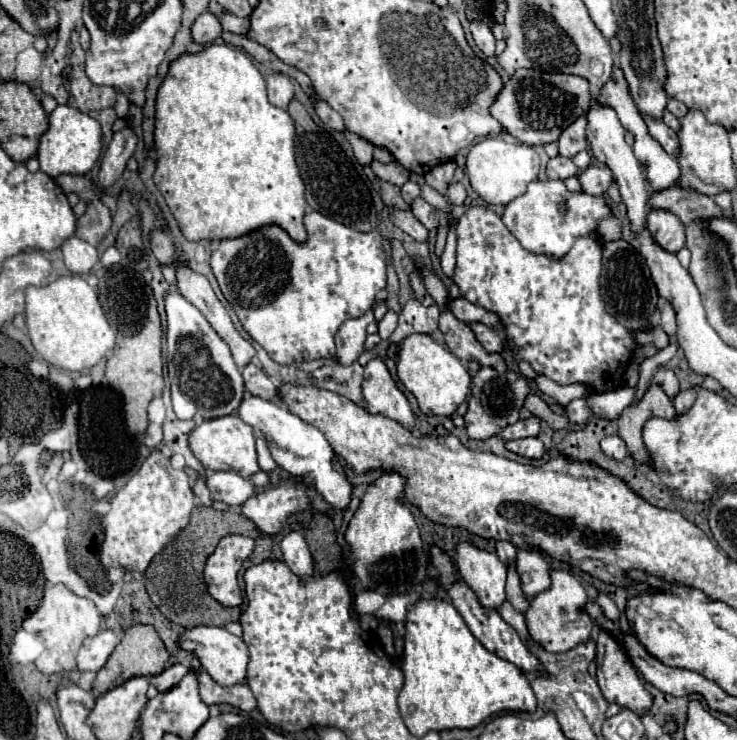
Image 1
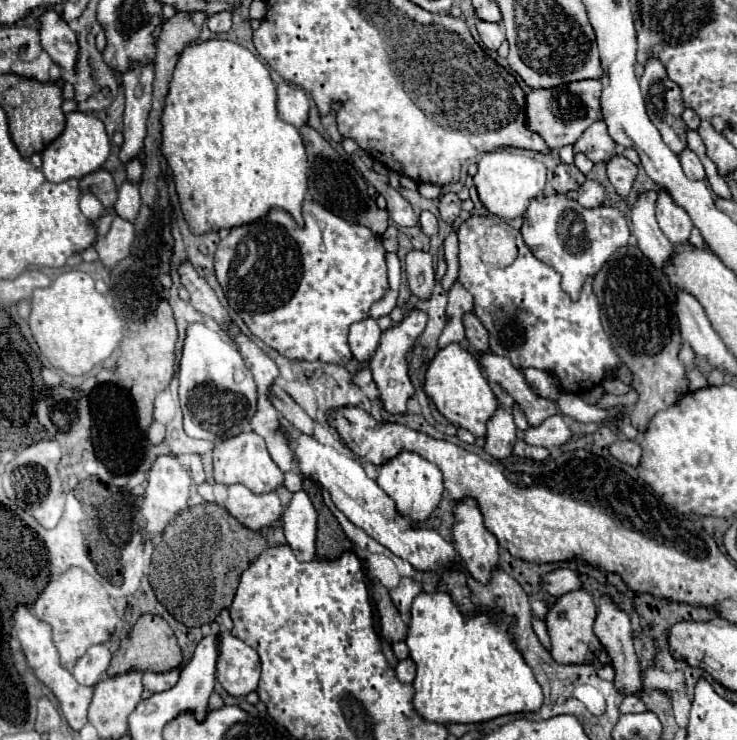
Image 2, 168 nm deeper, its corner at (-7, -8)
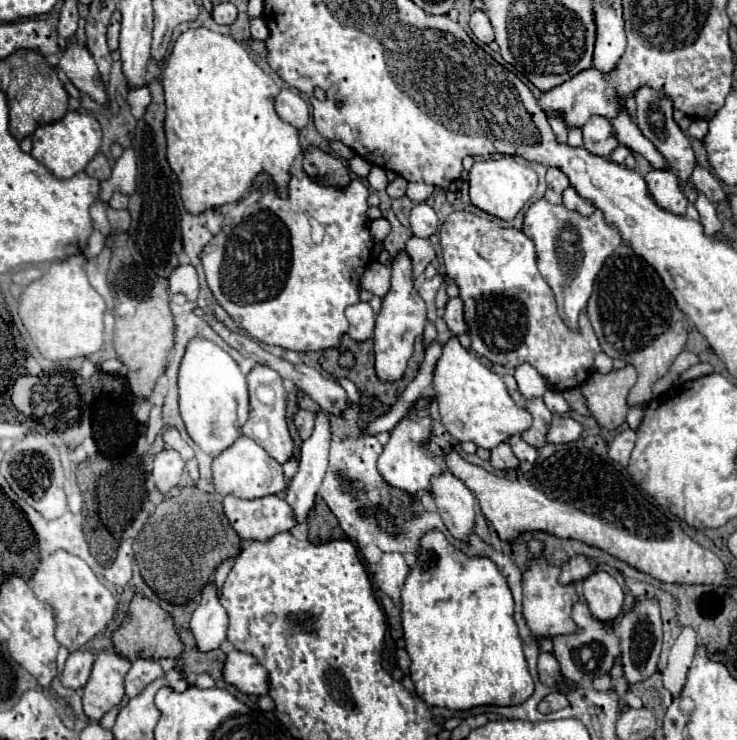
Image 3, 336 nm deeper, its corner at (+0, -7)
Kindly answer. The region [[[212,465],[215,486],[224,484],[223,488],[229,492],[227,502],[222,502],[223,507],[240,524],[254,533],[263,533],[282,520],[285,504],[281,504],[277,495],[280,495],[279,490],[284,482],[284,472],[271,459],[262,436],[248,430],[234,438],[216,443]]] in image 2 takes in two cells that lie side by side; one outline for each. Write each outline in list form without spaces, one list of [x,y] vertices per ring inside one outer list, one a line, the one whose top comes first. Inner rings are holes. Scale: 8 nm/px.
[[[251,430],[216,443],[212,465],[215,486],[224,484],[225,489],[233,484],[243,484],[252,494],[262,495],[273,491],[279,492],[284,482],[284,472],[271,459],[264,438]]]
[[[233,484],[226,492],[229,492],[229,498],[222,502],[223,507],[252,532],[263,533],[282,520],[285,504],[281,504],[279,492],[252,494],[243,484]]]

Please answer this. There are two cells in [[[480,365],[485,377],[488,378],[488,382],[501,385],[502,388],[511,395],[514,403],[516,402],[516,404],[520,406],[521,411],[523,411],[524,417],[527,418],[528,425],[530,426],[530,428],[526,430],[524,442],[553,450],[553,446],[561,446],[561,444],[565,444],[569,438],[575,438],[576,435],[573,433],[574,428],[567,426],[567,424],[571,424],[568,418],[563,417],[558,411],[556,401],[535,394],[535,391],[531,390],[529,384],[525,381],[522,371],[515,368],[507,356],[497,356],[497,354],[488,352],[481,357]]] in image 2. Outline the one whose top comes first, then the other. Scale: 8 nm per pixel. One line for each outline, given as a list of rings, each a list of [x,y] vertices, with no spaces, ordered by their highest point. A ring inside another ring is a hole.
[[[488,352],[481,357],[480,365],[488,382],[501,385],[520,406],[530,427],[542,425],[546,418],[559,412],[556,401],[543,398],[531,390],[522,371],[515,368],[507,356]]]
[[[558,412],[546,418],[542,425],[528,428],[524,436],[524,442],[553,450],[553,446],[561,446],[569,438],[575,438],[574,428],[569,428],[567,424],[571,425],[568,418],[563,417]]]

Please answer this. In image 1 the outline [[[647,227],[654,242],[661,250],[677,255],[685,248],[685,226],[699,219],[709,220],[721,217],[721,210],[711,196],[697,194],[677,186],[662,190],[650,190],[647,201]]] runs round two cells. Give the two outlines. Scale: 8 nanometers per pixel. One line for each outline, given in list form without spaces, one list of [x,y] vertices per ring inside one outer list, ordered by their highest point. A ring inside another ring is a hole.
[[[677,186],[650,190],[647,201],[647,211],[649,210],[666,210],[677,216],[684,226],[699,219],[721,217],[721,210],[714,203],[713,197]]]
[[[649,210],[646,223],[661,250],[677,255],[685,248],[685,226],[674,214],[666,210]]]

